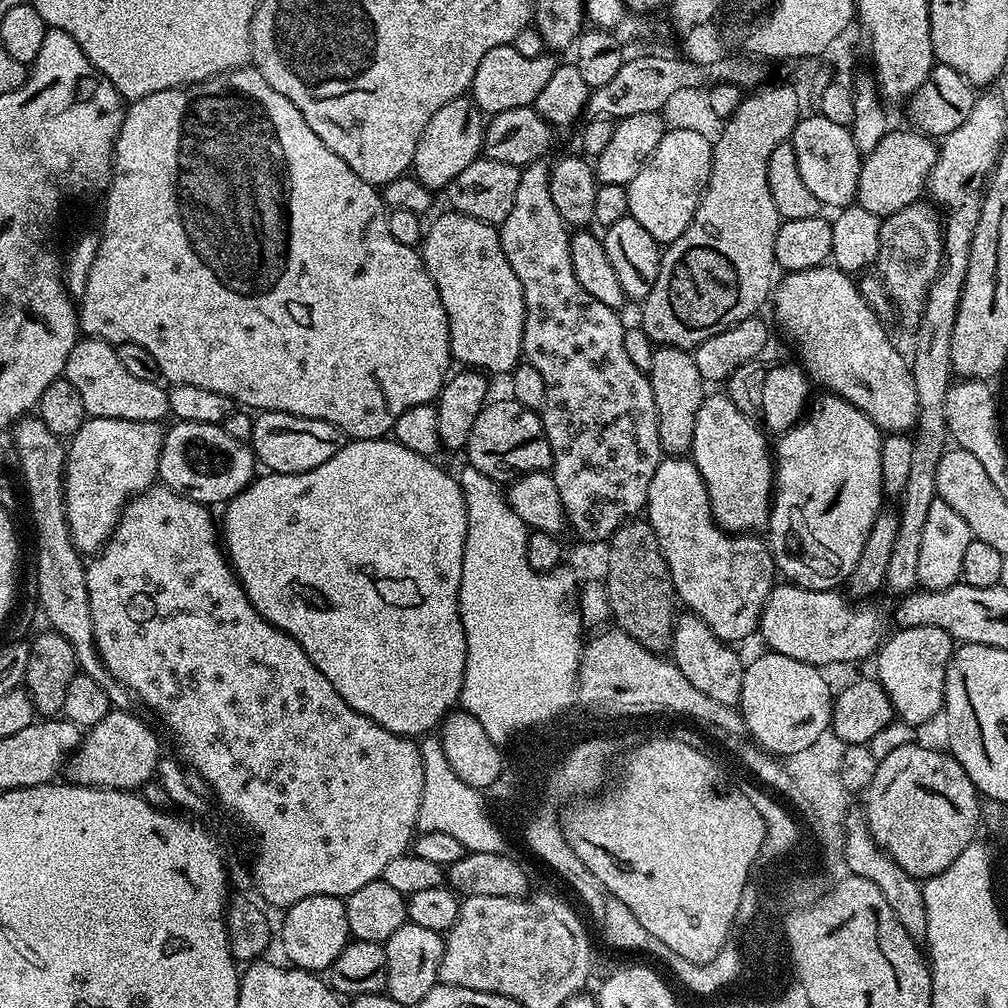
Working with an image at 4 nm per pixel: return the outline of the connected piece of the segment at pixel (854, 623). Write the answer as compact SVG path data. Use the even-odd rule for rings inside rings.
M780 582L773 587L769 594L764 609L760 615L760 626L758 636L768 643L771 651L782 654L786 658L794 658L798 662L806 662L817 666L824 664L848 664L851 660L864 660L873 655L882 642L884 632L884 620L880 612L868 602L853 602L847 595L839 596L841 593L836 590L819 592L809 588L799 588L791 582Z

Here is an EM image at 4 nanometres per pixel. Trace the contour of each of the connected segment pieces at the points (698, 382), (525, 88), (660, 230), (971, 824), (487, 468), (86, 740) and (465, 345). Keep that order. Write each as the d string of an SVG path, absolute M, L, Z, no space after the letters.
M657 347L654 362L646 375L654 390L654 402L658 410L658 438L661 449L668 454L687 453L694 442L694 418L698 414L706 395L706 389L704 389L706 388L706 381L702 378L702 374L698 374L695 355L686 348Z
M503 44L490 50L490 54L486 54L482 62L478 62L478 70L472 79L470 89L472 103L489 117L506 110L535 105L542 86L546 86L550 74L554 74L558 66L558 60L552 57L555 55L544 55L548 56L527 56L526 53L519 52L512 44Z
M669 128L665 131L662 142L654 150L652 157L638 170L638 174L626 186L628 190L628 215L632 216L647 232L655 238L657 244L667 246L677 240L690 226L696 208L700 204L700 195L708 185L712 169L712 144L702 138L697 131L678 130Z
M913 742L899 749L895 749L893 753L888 754L886 758L877 761L874 776L865 788L862 799L864 799L864 810L866 812L866 814L864 813L864 821L871 831L871 836L876 840L876 844L885 849L886 853L896 864L902 866L908 874L919 880L928 879L938 875L942 870L946 870L946 868L950 866L950 863L954 862L959 854L962 854L962 850L970 843L973 843L977 837L975 834L976 828L978 830L980 826L980 796L975 786L970 782L970 778L964 769L962 769L961 764L951 756L951 753L944 750L938 752L932 748L920 745L920 742Z
M511 398L494 400L485 403L474 422L474 430L470 430L467 463L497 482L507 481L526 472L548 472L552 467L552 451L541 413Z
M113 709L87 729L81 739L81 747L69 757L66 770L70 772L73 783L85 787L137 791L155 777L161 755L157 734L140 717L127 709Z
M444 210L433 224L427 225L422 241L422 255L430 278L434 278L434 286L438 286L438 298L442 298L442 306L448 315L453 361L465 369L479 370L485 374L511 373L521 363L524 351L524 299L522 282L518 282L518 274L510 270L510 262L506 262L506 254L502 254L499 231L478 218Z

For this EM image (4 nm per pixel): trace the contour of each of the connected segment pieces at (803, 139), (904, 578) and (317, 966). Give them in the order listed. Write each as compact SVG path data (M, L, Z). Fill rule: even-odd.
M808 114L796 123L790 142L794 146L794 154L798 154L798 174L802 174L806 186L813 192L814 198L820 200L821 205L828 207L829 204L832 210L839 210L856 200L862 154L858 146L854 146L851 127L843 128L838 126L838 122L830 122L830 118Z
M992 90L977 95L970 110L970 118L958 126L948 136L943 137L939 145L939 156L934 162L932 173L927 181L927 195L932 195L944 208L952 208L948 217L944 216L943 241L944 256L940 272L933 280L925 298L924 312L915 325L916 349L910 352L910 367L914 378L914 390L918 390L918 410L920 418L916 422L912 436L914 455L912 455L910 482L904 495L898 515L898 538L894 538L894 551L890 553L890 566L886 566L884 588L895 594L907 594L918 584L918 554L922 554L922 526L926 526L926 514L936 499L936 464L944 457L950 444L946 426L946 394L954 380L950 362L950 338L954 334L954 318L958 314L958 302L962 298L962 286L966 282L966 270L970 262L970 248L974 232L980 217L982 189L986 177L996 166L996 156L1000 144L1006 138L1004 132L1004 113L1006 107L1000 97Z
M311 896L294 902L283 913L284 921L278 924L278 944L284 947L283 959L293 968L323 973L331 968L334 958L342 954L350 933L346 922L346 906L339 896Z

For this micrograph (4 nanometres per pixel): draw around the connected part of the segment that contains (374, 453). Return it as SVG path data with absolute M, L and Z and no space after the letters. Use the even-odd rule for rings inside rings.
M381 438L379 440L353 440L349 439L334 454L334 458L326 458L326 462L322 462L322 466L318 466L309 472L299 472L298 474L282 474L274 472L271 474L260 474L253 479L248 487L241 490L233 500L228 501L224 512L224 524L222 520L222 540L226 545L226 555L232 565L232 570L236 577L239 578L240 584L244 587L244 592L248 596L248 600L258 610L260 616L272 623L275 628L288 632L298 642L298 646L302 646L302 650L306 650L306 658L310 658L310 662L314 662L314 666L318 666L318 670L322 670L322 674L326 674L326 679L330 682L330 686L334 686L334 690L338 690L338 694L343 700L354 710L358 710L358 714L366 714L366 718L370 718L374 722L378 722L378 726L382 726L386 730L390 730L399 736L409 738L420 738L431 730L439 729L444 723L445 716L457 707L460 699L460 691L462 690L462 682L464 681L464 671L466 670L466 634L462 626L462 618L460 617L460 587L462 586L462 562L464 561L464 547L466 546L466 538L468 537L468 511L466 510L466 502L464 501L464 491L460 488L460 481L455 475L452 476L444 468L436 465L435 459L423 456L422 454L414 454L414 450L406 450L406 446L399 444L395 438Z

